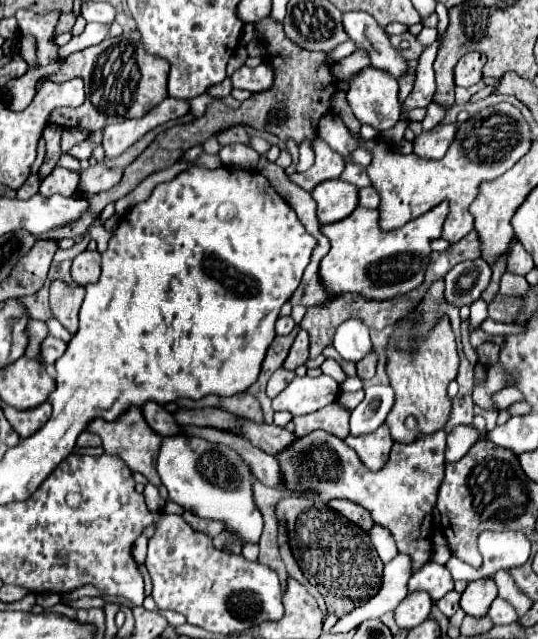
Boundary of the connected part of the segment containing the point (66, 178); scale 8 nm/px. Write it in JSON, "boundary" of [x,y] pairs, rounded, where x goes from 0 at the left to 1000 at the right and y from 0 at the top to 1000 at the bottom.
{"boundary":[[[102,261],[76,286],[76,296],[72,302],[80,302],[84,308],[95,308],[102,302],[110,305],[136,305],[143,299],[143,290],[147,290],[147,274],[128,268],[128,264],[117,264],[117,261]]]}

